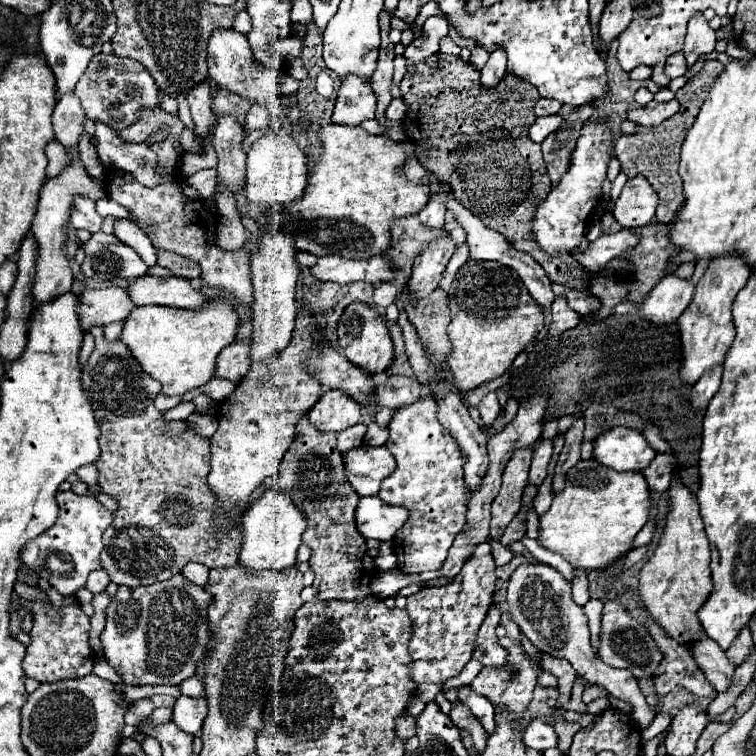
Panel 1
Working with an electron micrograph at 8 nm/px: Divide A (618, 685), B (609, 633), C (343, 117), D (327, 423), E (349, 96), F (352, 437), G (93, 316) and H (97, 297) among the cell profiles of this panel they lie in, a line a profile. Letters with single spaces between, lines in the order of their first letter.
A
B
C E
D
F
G H

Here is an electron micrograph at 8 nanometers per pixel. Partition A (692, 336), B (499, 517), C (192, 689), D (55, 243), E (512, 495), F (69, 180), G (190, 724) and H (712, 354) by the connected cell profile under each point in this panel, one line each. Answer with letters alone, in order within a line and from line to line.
A H
B E
C
D F
G

